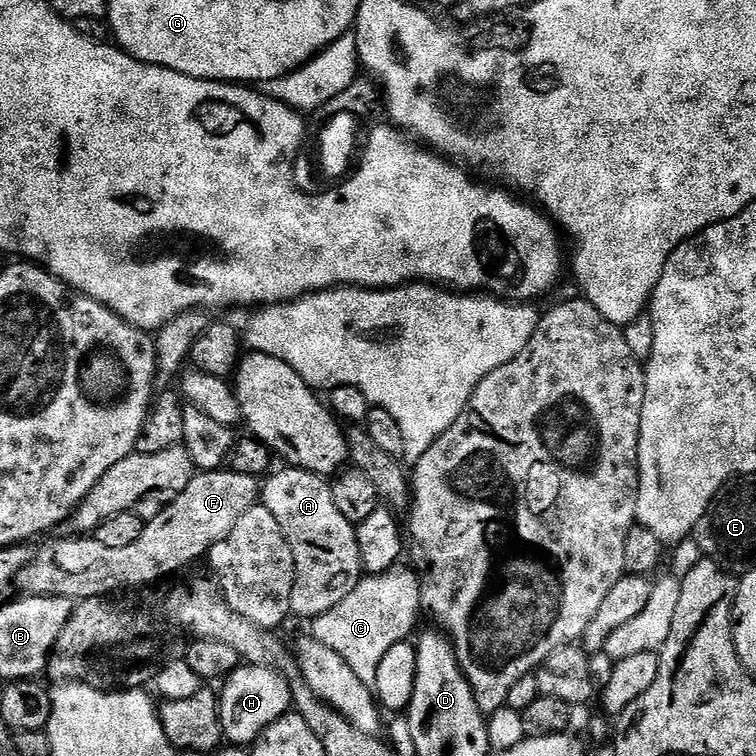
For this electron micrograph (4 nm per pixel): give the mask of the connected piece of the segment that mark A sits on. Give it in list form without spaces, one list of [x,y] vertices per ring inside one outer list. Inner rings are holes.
[[[291,466],[275,472],[263,481],[262,503],[282,526],[282,534],[286,534],[294,554],[296,577],[290,594],[291,615],[312,622],[338,606],[362,579],[356,529],[342,518],[334,503],[331,483],[325,477]]]

